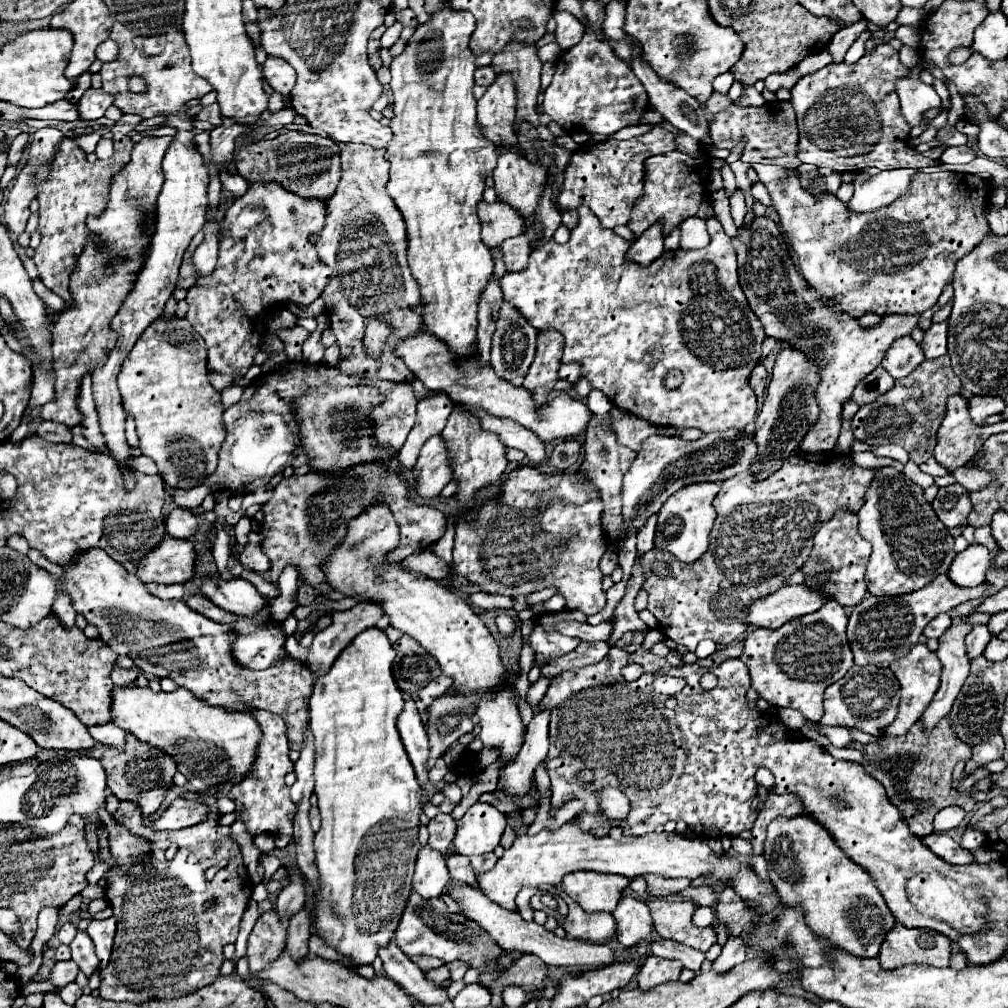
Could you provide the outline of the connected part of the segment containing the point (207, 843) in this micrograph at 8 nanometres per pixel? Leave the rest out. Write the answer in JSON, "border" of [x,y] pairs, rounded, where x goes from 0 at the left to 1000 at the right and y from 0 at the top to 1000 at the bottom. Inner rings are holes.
{"border":[[[121,795],[121,805],[125,805],[125,813],[115,813],[119,818],[123,818],[133,828],[149,834],[149,846],[141,856],[133,858],[133,862],[127,862],[125,866],[117,864],[117,860],[109,860],[105,866],[105,890],[109,892],[109,900],[113,904],[113,910],[117,912],[117,924],[113,932],[111,949],[105,961],[99,961],[101,977],[99,987],[101,991],[109,993],[129,993],[129,995],[143,995],[149,991],[173,991],[179,987],[192,985],[216,969],[218,957],[222,955],[222,938],[234,936],[236,930],[236,918],[240,912],[242,902],[246,900],[246,894],[250,890],[250,872],[240,856],[238,840],[230,832],[222,832],[214,828],[214,814],[204,814],[181,824],[159,824],[153,826],[145,822],[139,814],[139,801],[135,797]],[[175,836],[177,844],[171,854],[165,854],[163,844]],[[216,852],[226,852],[224,860],[216,862],[214,870],[210,874],[204,874],[202,866],[206,860],[216,858]],[[204,896],[212,896],[210,900],[204,900]]]}

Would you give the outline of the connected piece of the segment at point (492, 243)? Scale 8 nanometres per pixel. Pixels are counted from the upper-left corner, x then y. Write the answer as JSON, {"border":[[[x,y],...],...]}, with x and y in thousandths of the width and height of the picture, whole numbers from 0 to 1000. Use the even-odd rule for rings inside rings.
{"border":[[[474,201],[474,217],[478,223],[478,239],[482,245],[492,245],[506,235],[514,235],[520,229],[520,219],[512,209],[498,201]]]}

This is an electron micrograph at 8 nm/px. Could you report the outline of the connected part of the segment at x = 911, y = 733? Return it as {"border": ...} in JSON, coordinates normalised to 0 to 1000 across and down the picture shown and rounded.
{"border":[[[937,711],[925,725],[917,725],[915,717],[909,715],[895,731],[875,731],[869,737],[857,739],[855,749],[857,765],[877,779],[883,797],[895,805],[895,811],[907,828],[923,828],[925,813],[937,801],[950,799],[956,805],[966,805],[968,795],[944,781],[944,763],[950,755],[962,753],[964,739],[948,731],[940,711]]]}

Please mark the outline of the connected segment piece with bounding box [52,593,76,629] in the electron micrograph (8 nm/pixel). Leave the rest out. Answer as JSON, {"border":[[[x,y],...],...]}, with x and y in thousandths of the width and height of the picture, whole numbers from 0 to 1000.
{"border":[[[60,588],[58,590],[58,594],[54,596],[54,610],[62,616],[62,620],[63,622],[73,622],[73,614],[75,614],[75,610],[73,610],[73,604],[69,602],[69,592],[67,590],[63,590],[63,588]]]}

